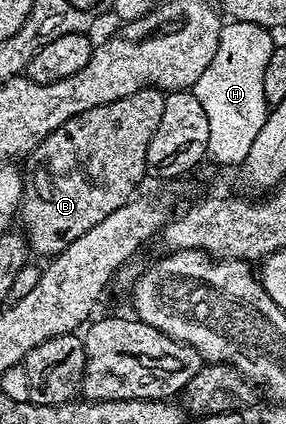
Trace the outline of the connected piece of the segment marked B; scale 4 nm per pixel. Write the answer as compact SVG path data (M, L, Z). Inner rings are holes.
M145 88L134 92L134 96L90 108L90 112L66 120L66 124L54 128L54 132L36 146L27 159L28 170L24 174L24 191L18 211L18 222L24 225L22 233L28 239L33 255L61 254L67 246L74 244L74 240L78 240L78 236L86 236L94 224L102 224L110 212L118 212L118 208L132 201L144 174L149 173L146 152L158 128L158 120L162 120L163 107L164 94L155 88Z

